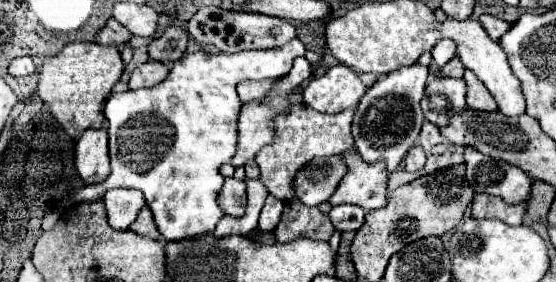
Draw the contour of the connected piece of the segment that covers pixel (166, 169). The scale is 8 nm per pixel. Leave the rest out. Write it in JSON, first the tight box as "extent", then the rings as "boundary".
{"extent":[71,38,305,242],"boundary":[[[297,38],[287,46],[269,50],[235,54],[193,52],[177,60],[169,76],[157,86],[111,94],[103,110],[109,122],[111,174],[103,182],[75,190],[71,200],[81,204],[103,198],[111,188],[135,188],[143,192],[167,242],[211,232],[223,216],[217,204],[217,194],[223,186],[219,166],[233,158],[237,144],[239,96],[235,86],[241,80],[281,78],[291,70],[293,58],[303,54],[305,46]]]}

